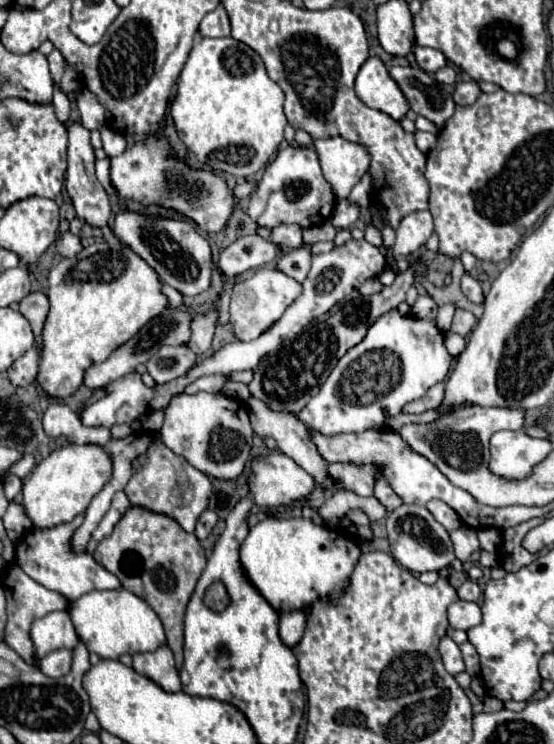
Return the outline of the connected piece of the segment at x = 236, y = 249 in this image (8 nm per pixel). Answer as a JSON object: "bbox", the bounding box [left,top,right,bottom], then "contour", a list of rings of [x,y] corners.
{"bbox":[219,235,279,277],"contour":[[[259,235],[239,237],[227,249],[221,251],[219,269],[225,277],[233,277],[245,273],[249,269],[257,269],[269,261],[275,261],[279,255],[279,247],[269,239],[261,239]]]}

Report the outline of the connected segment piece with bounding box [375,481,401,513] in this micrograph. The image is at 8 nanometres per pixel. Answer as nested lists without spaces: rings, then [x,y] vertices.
[[[385,481],[375,483],[375,497],[387,509],[387,513],[391,513],[393,509],[397,509],[401,505],[401,499],[389,489],[389,485],[385,485]]]

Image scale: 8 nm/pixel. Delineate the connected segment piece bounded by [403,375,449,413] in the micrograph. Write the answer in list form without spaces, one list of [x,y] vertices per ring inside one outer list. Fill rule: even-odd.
[[[447,375],[443,381],[435,383],[435,385],[425,393],[425,397],[421,397],[421,399],[405,405],[403,413],[423,413],[423,411],[429,411],[429,409],[437,409],[437,407],[441,405],[441,401],[443,401],[447,379],[449,379],[449,375]]]

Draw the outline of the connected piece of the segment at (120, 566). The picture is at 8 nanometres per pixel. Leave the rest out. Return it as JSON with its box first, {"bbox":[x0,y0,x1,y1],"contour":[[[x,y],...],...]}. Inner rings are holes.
{"bbox":[93,507,205,669],"contour":[[[129,507],[113,533],[97,545],[93,557],[99,565],[111,571],[127,591],[141,597],[159,615],[167,635],[167,647],[175,655],[177,669],[181,669],[185,605],[189,603],[197,577],[205,569],[205,551],[197,537],[183,531],[181,525],[167,515],[159,515],[143,507]]]}

